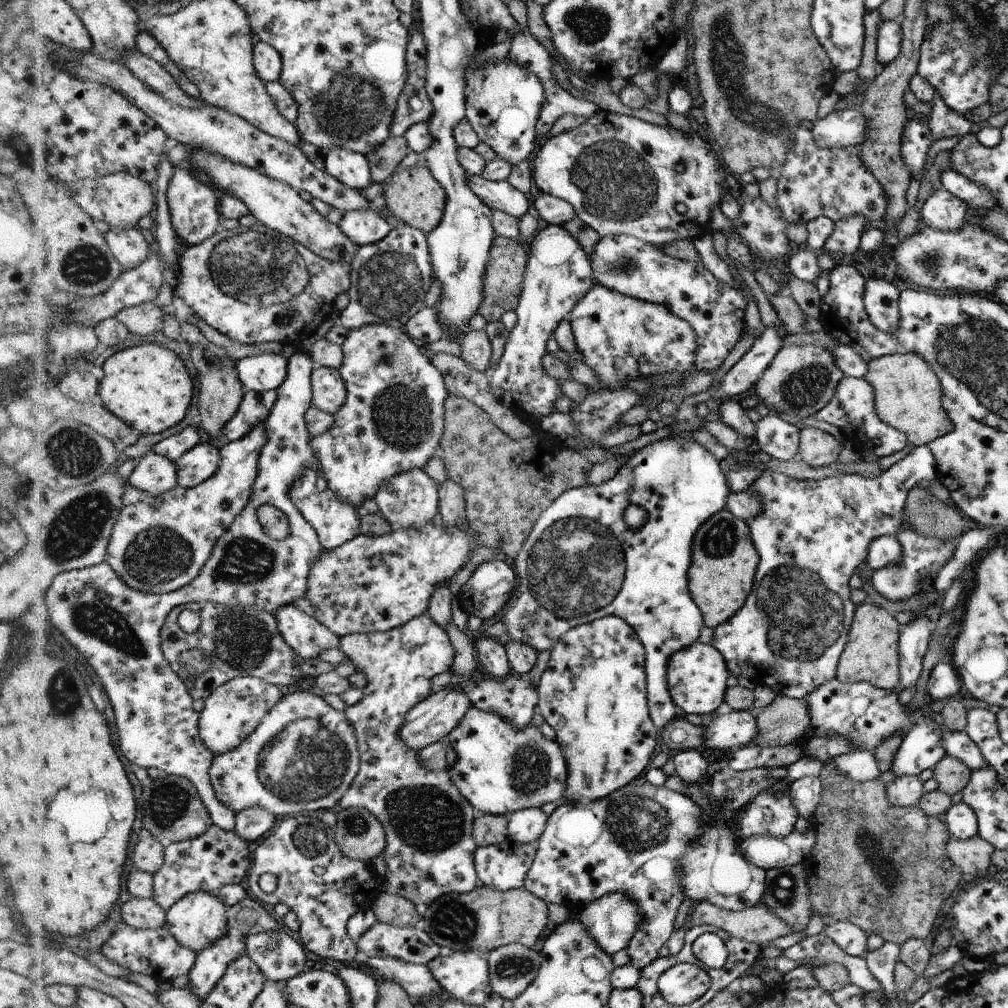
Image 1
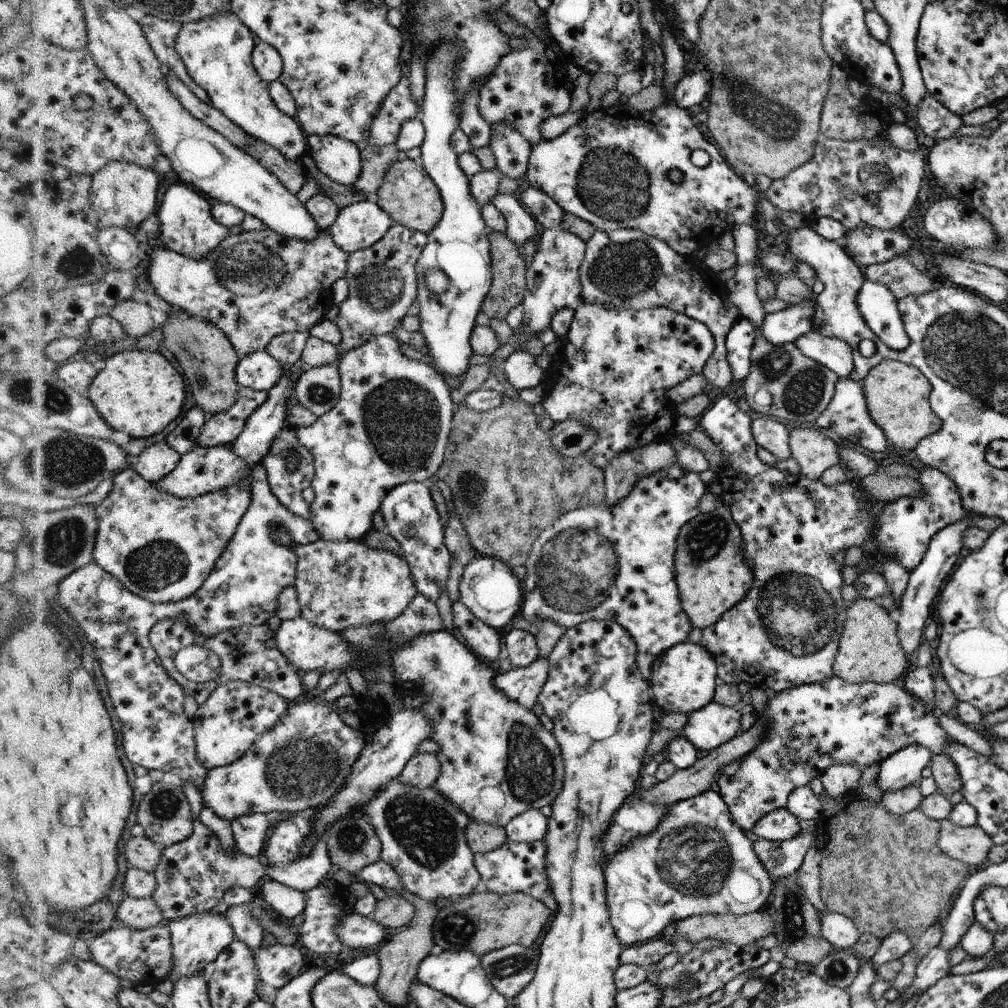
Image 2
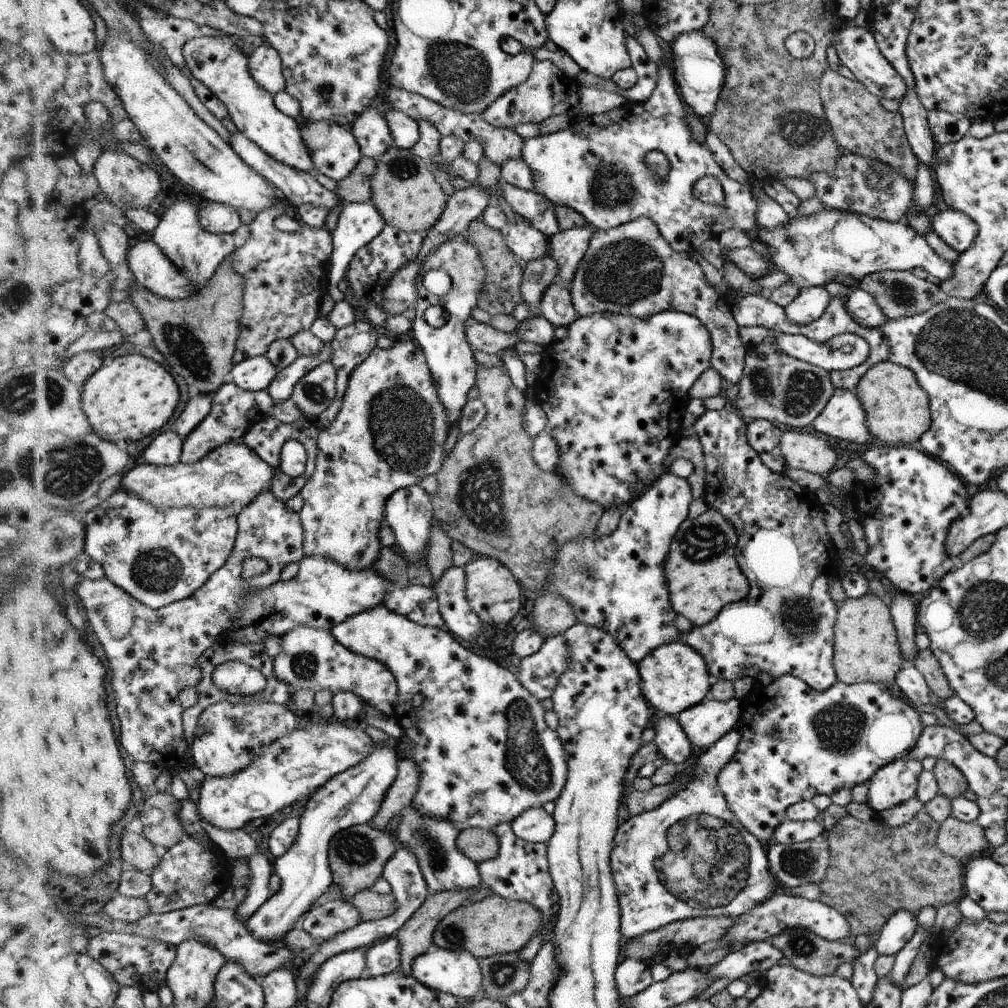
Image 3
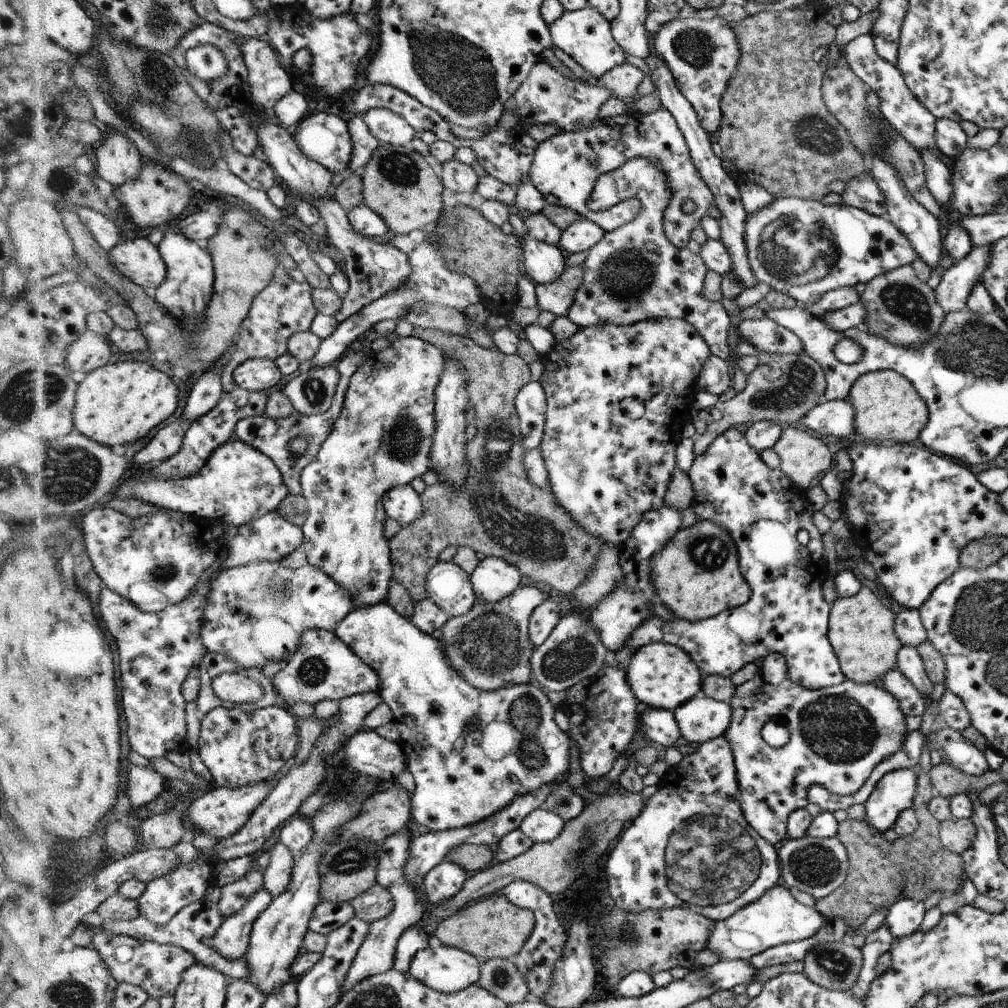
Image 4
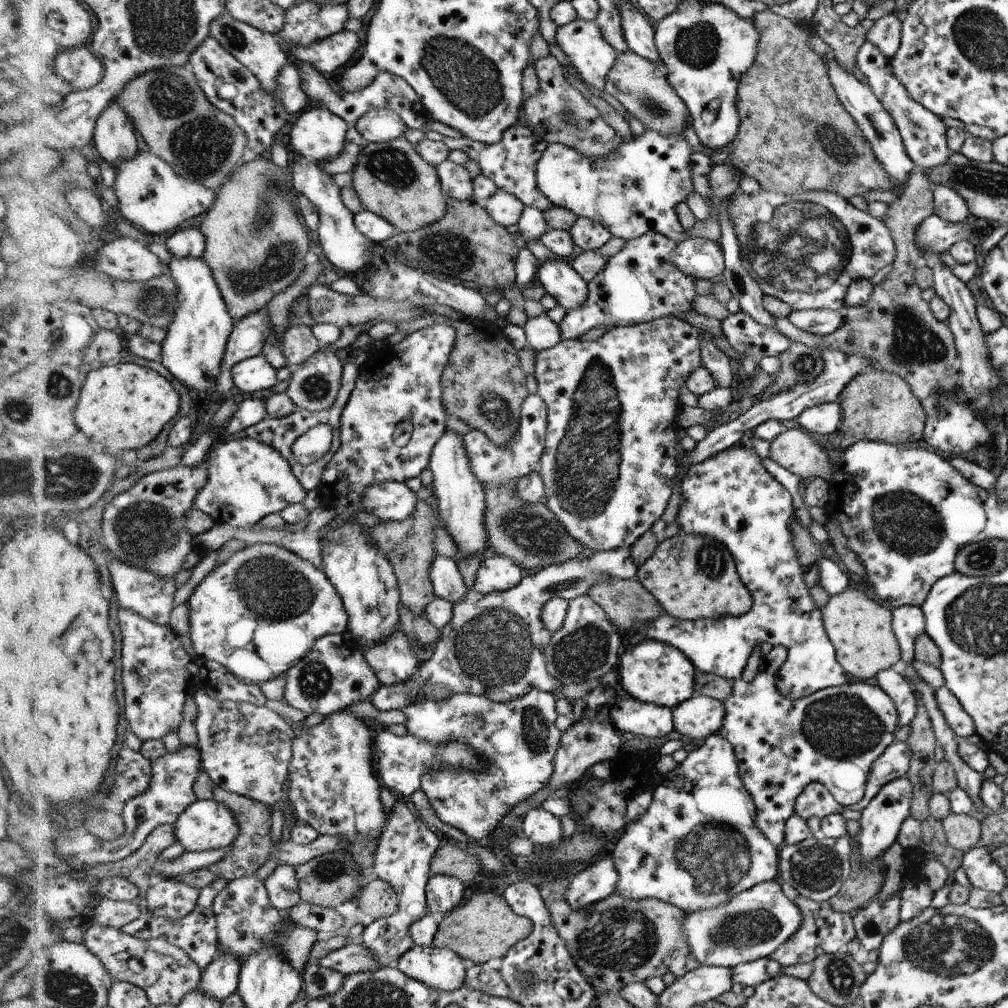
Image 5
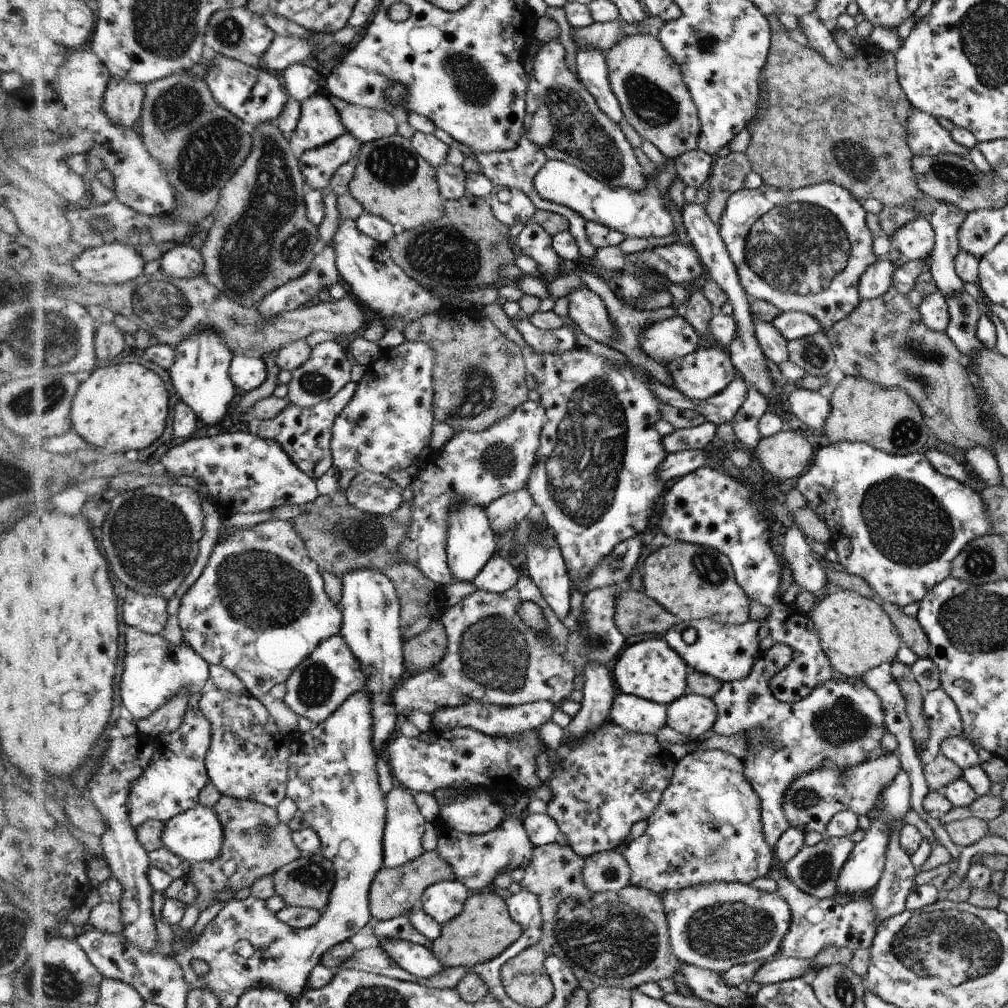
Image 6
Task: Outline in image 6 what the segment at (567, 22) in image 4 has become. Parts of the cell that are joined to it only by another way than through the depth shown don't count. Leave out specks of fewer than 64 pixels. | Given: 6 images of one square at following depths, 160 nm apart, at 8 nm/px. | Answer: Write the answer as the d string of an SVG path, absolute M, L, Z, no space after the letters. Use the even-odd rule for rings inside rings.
M579 46L577 48L577 76L596 98L601 111L618 124L625 118L625 114L609 83L609 65L605 53L598 49L580 49Z

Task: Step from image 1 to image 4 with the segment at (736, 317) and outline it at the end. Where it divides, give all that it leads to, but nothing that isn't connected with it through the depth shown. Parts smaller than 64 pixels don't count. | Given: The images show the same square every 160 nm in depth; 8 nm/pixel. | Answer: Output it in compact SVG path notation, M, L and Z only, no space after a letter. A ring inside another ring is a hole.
M639 156L632 158L630 160L627 160L625 164L618 169L599 176L591 193L590 200L588 200L588 208L590 208L590 210L594 212L604 212L604 210L608 210L608 208L619 204L620 202L622 202L622 200L634 198L641 203L642 211L637 219L632 220L632 223L624 224L624 226L618 228L617 230L614 230L613 232L605 232L605 236L602 236L602 240L600 240L598 244L594 244L594 247L590 248L589 251L586 251L586 259L584 260L584 262L582 262L582 272L584 272L584 276L582 276L582 284L578 286L578 290L576 290L576 294L574 294L574 303L572 304L572 306L570 306L570 310L568 310L567 316L579 328L586 328L586 326L595 326L602 323L628 325L641 323L642 321L651 319L660 319L666 317L680 318L681 320L689 321L690 324L692 324L698 330L698 332L701 333L701 336L705 338L706 344L709 345L710 352L714 356L718 356L718 358L720 358L720 360L724 360L724 362L729 362L732 366L733 363L730 361L730 357L733 357L733 361L738 366L738 368L743 371L744 374L748 375L750 374L750 372L754 371L754 368L756 368L756 366L758 366L758 360L756 360L756 356L740 356L738 352L734 354L731 351L730 344L728 344L728 332L730 332L731 325L729 315L723 308L721 302L712 302L705 297L706 284L704 284L704 278L705 276L710 276L710 268L706 268L706 262L702 260L702 256L698 254L698 252L692 245L682 249L676 248L676 246L674 246L674 244L670 242L669 238L665 236L665 210L669 206L671 196L672 188L670 188L670 184L668 184L668 178L666 178L664 170L660 168L660 164L658 164L658 162L654 162L654 160L650 160L650 158L640 158Z

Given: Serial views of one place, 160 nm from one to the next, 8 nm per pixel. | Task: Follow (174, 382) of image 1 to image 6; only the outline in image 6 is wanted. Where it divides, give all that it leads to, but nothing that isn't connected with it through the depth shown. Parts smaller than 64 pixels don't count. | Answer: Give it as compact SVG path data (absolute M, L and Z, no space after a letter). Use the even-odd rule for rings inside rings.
M124 363L102 367L84 379L73 406L73 428L91 447L105 452L147 449L169 427L170 392L162 376L144 364Z

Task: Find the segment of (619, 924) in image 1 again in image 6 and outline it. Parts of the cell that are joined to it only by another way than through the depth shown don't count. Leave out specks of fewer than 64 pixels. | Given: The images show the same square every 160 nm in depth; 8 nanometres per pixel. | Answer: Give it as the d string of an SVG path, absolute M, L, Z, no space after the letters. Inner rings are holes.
M697 749L694 752L689 752L686 756L678 761L674 770L674 776L668 788L664 791L661 801L654 809L652 815L647 821L646 828L642 837L636 838L627 844L627 848L623 855L629 862L631 870L630 885L650 889L652 892L660 895L664 891L677 891L684 887L696 886L702 883L711 883L716 881L736 881L739 883L751 884L754 879L766 877L767 872L772 866L777 865L777 859L774 856L773 849L765 839L764 829L761 823L761 802L760 797L752 788L750 781L744 774L744 763L742 758L734 756L733 753L721 751L720 749Z

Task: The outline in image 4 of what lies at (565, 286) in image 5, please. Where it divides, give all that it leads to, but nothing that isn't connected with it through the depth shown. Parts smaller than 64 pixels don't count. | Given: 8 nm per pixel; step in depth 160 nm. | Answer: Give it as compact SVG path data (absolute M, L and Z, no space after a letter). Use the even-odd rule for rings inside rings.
M526 236L524 260L526 275L535 284L556 282L566 270L566 255L557 246Z

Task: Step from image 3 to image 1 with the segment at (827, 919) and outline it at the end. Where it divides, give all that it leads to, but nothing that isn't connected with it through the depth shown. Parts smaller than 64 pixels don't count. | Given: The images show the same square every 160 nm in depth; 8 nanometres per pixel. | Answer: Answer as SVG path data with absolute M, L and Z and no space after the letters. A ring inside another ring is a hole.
M833 921L823 928L825 937L830 937L845 954L863 957L867 952L869 935L864 929L847 921Z

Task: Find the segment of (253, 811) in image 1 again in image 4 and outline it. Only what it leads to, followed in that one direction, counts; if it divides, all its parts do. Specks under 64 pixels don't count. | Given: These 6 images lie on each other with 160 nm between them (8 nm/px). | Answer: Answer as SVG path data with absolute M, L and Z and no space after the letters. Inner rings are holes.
M267 883L238 914L227 918L212 945L228 960L245 958L250 951L250 938L256 920L272 906L276 893Z

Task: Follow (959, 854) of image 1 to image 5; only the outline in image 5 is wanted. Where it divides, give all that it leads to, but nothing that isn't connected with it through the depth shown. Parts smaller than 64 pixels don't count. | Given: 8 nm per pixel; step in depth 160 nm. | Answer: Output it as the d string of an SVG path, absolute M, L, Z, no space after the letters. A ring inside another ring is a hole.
M951 812L941 823L947 841L955 849L967 852L981 839L981 821L974 814Z

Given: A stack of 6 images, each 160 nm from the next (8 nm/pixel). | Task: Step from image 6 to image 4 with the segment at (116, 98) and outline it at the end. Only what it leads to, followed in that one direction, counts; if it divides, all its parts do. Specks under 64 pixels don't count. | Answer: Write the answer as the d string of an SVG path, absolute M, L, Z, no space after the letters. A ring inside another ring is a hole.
M107 128L106 140L99 146L97 157L96 174L114 187L138 180L144 170L144 156L138 146L115 129Z

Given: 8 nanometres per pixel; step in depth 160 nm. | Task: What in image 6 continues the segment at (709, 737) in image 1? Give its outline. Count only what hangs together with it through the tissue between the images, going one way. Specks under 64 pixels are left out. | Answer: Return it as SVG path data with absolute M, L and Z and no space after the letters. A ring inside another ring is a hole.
M686 692L674 703L668 705L667 726L684 734L691 741L702 739L706 730L717 722L717 705L707 696Z

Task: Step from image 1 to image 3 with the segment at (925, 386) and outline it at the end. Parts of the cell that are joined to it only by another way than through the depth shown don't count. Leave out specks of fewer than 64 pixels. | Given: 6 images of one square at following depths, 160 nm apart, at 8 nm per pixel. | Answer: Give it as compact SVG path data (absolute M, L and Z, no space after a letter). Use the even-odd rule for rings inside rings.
M885 361L876 364L862 376L855 389L866 412L872 443L894 447L910 446L930 430L933 416L929 408L929 394L918 384L918 378L908 368Z

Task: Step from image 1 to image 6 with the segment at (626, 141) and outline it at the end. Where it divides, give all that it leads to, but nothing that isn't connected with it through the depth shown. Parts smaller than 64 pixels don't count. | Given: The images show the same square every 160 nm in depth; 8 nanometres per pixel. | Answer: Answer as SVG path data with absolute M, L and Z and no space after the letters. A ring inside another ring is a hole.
M547 159L546 164L535 174L533 183L536 192L547 201L571 208L585 221L618 229L630 238L649 236L670 236L674 232L672 218L662 202L662 194L669 194L670 184L677 176L674 159L667 159L664 167L656 167L658 176L647 180L644 193L632 192L624 187L614 186L591 177L585 170L564 161Z

